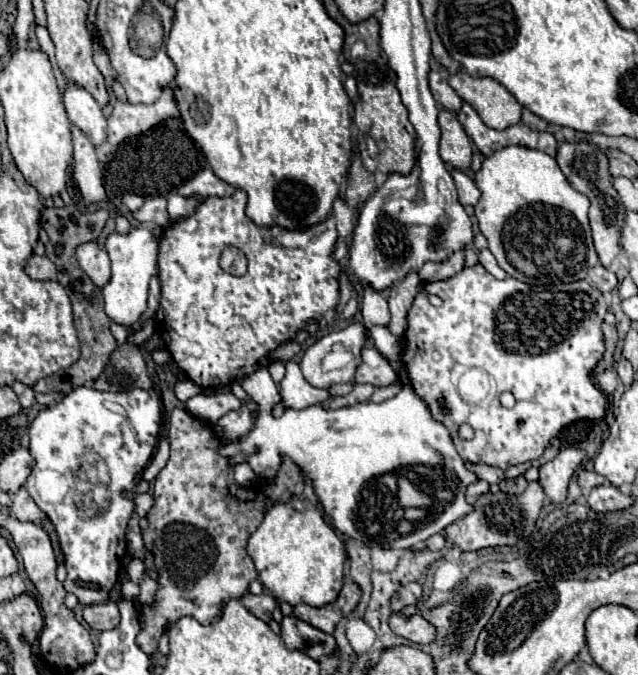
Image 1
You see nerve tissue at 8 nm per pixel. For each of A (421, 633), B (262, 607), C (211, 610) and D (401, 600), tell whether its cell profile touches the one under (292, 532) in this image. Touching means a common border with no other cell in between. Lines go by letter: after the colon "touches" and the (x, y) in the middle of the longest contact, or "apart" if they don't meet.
A: apart
B: touches (273, 595)
C: touches (255, 530)
D: apart

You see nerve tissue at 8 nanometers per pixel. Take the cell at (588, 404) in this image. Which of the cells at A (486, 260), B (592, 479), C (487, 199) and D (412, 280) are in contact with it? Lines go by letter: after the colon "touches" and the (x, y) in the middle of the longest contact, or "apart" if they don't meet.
A: touches (491, 273)
B: apart
C: touches (543, 284)
D: touches (410, 307)

